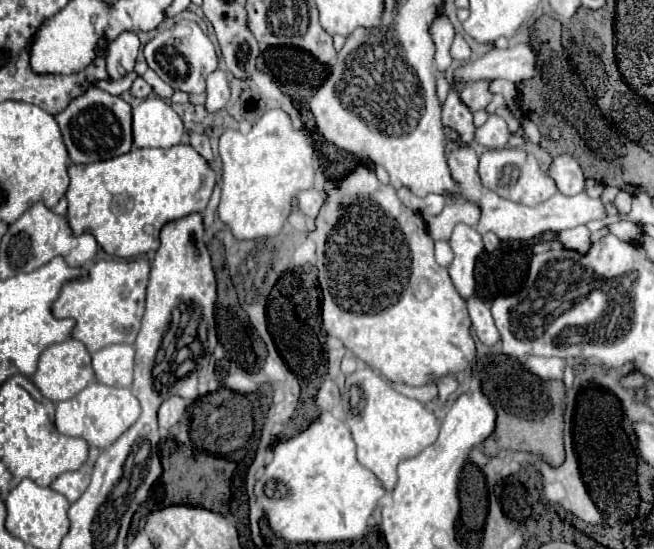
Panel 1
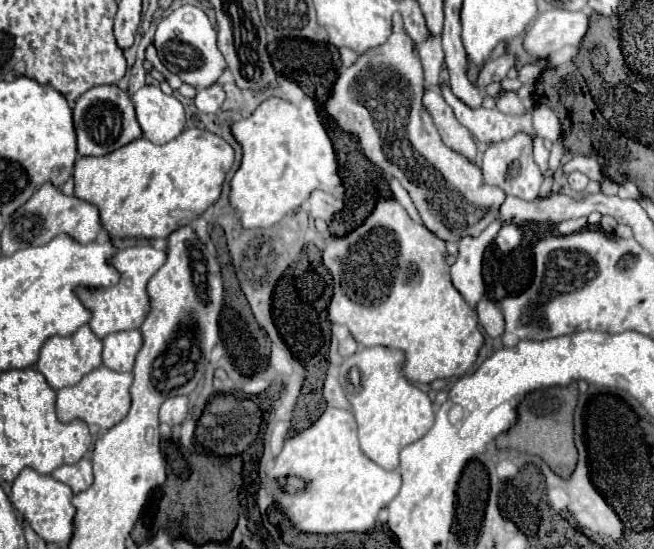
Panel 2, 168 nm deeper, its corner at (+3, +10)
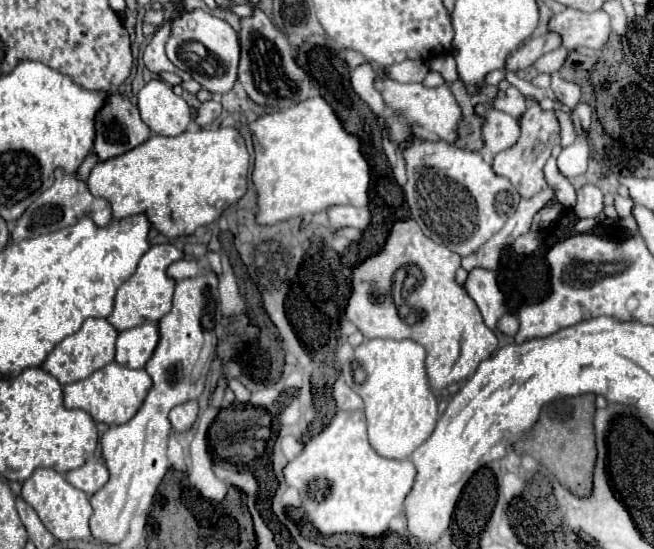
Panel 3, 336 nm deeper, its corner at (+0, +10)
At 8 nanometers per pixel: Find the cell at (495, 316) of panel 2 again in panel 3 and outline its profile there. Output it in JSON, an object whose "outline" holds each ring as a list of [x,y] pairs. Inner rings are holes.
{"outline":[[[505,314],[505,316],[499,320],[499,324],[497,324],[497,330],[503,332],[505,336],[515,336],[517,328],[519,328],[519,322],[517,322],[517,318],[515,318],[513,314]]]}

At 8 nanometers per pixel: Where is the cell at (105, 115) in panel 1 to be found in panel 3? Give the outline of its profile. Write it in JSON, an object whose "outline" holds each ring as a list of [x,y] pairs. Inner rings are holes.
{"outline":[[[111,94],[95,116],[93,152],[99,160],[115,158],[151,136],[137,106],[123,94]]]}

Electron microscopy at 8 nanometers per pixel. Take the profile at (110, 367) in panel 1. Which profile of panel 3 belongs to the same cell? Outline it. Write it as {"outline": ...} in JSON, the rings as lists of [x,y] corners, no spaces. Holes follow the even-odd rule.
{"outline":[[[147,322],[125,330],[117,336],[115,344],[115,362],[127,368],[143,368],[151,358],[159,342],[159,332],[155,322]]]}

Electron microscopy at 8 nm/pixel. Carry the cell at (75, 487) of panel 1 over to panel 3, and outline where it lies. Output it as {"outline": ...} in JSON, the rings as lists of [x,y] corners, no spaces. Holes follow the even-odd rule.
{"outline":[[[85,462],[83,466],[75,468],[75,470],[69,470],[65,474],[67,482],[73,484],[75,488],[83,490],[85,494],[95,494],[109,478],[109,472],[105,468],[103,462]]]}

